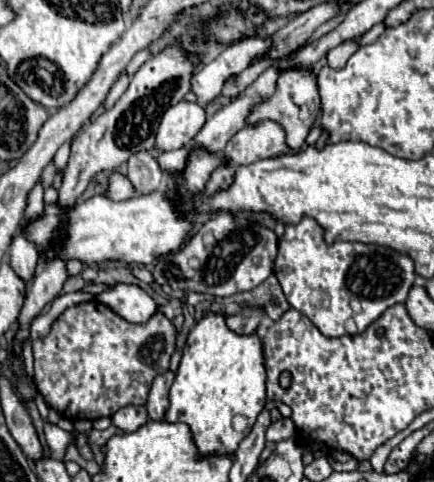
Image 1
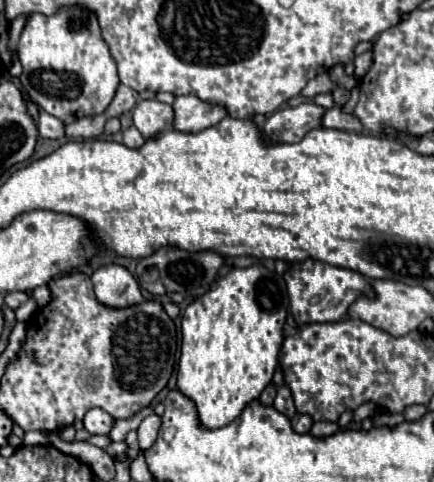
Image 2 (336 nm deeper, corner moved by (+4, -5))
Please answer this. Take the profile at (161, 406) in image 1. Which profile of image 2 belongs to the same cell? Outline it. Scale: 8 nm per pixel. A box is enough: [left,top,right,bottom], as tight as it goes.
[137,413,161,451]

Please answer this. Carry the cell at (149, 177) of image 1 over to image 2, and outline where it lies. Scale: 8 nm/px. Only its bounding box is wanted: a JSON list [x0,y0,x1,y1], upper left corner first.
[123,127,145,149]

